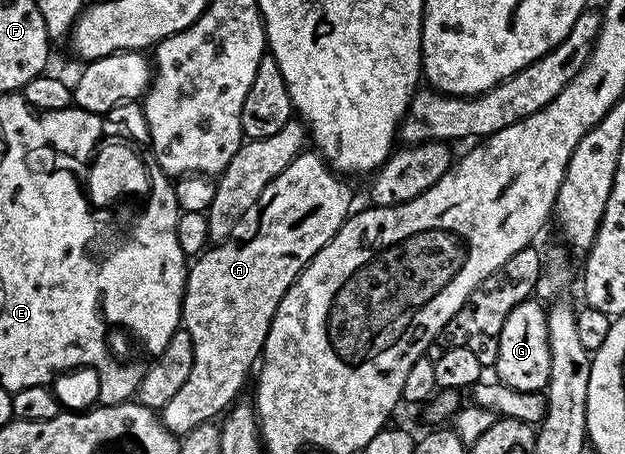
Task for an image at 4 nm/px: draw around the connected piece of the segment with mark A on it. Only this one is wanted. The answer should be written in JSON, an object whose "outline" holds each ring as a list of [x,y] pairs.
{"outline":[[[303,151],[291,164],[283,167],[283,171],[279,171],[279,175],[275,175],[267,187],[263,187],[263,195],[259,195],[259,199],[255,199],[255,203],[251,203],[244,213],[243,219],[235,223],[235,231],[231,231],[228,239],[206,248],[188,266],[181,304],[181,324],[191,335],[193,362],[191,375],[187,375],[183,387],[179,387],[179,391],[175,391],[175,395],[171,395],[171,399],[167,399],[159,411],[161,423],[166,429],[175,435],[190,433],[195,427],[220,418],[242,396],[241,388],[248,377],[250,380],[251,370],[258,364],[261,351],[265,348],[267,331],[283,295],[316,253],[336,235],[346,217],[350,216],[349,204],[353,197],[345,181],[348,180],[342,179],[329,168],[320,153]]]}

